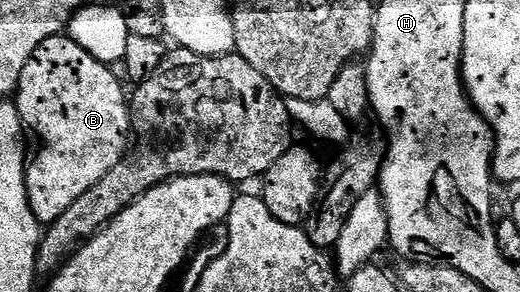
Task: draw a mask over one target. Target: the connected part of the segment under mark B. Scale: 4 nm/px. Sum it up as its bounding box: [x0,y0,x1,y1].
[16,36,132,224]

